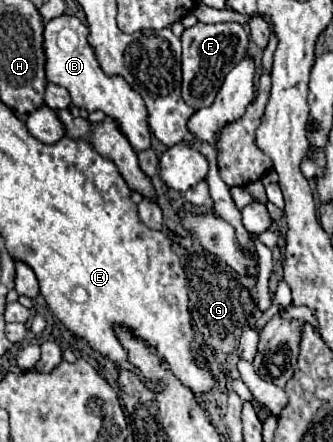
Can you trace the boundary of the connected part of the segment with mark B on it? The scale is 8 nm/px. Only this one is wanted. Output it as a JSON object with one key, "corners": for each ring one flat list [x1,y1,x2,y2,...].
{"corners":[[59,16,51,22,45,22,45,54,47,54,47,80,53,84,59,84,63,88,69,90,71,94,71,104,77,108,83,108,87,112,95,112,95,110,103,110,109,118,113,118,121,130,121,134,129,140,129,144,133,146,135,152,143,152,149,148,151,144,151,130,149,130,149,122,147,122,147,108,141,100,141,96,137,96,137,92,133,92,129,88,129,84,125,84,125,80,121,80,121,76,107,76,101,72,93,48,87,42,87,26,81,24,75,16]]}

